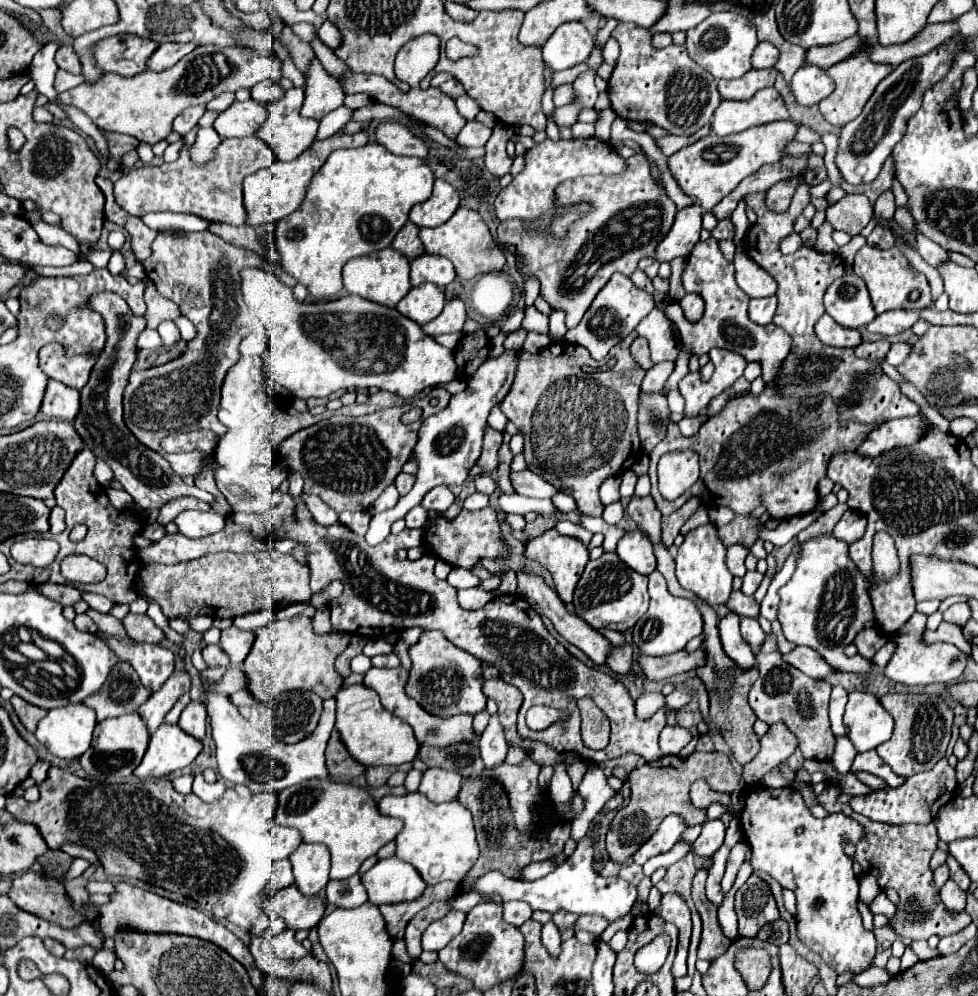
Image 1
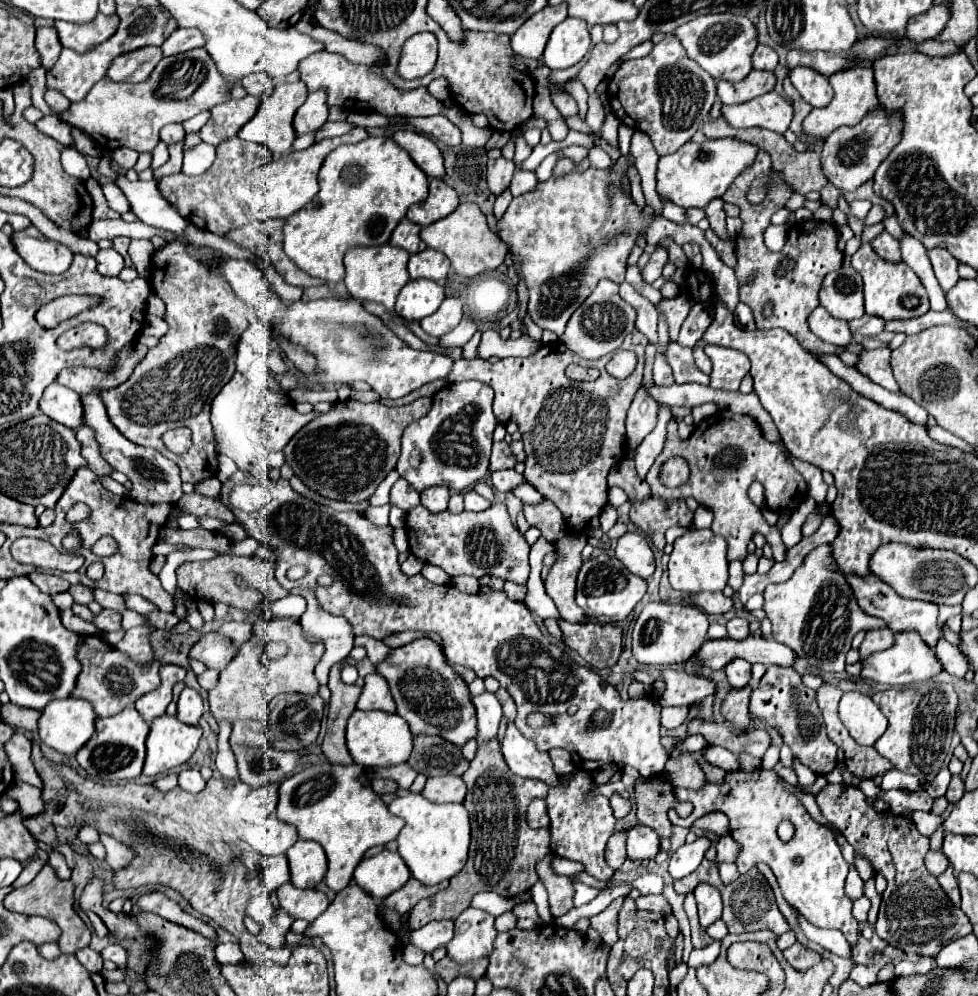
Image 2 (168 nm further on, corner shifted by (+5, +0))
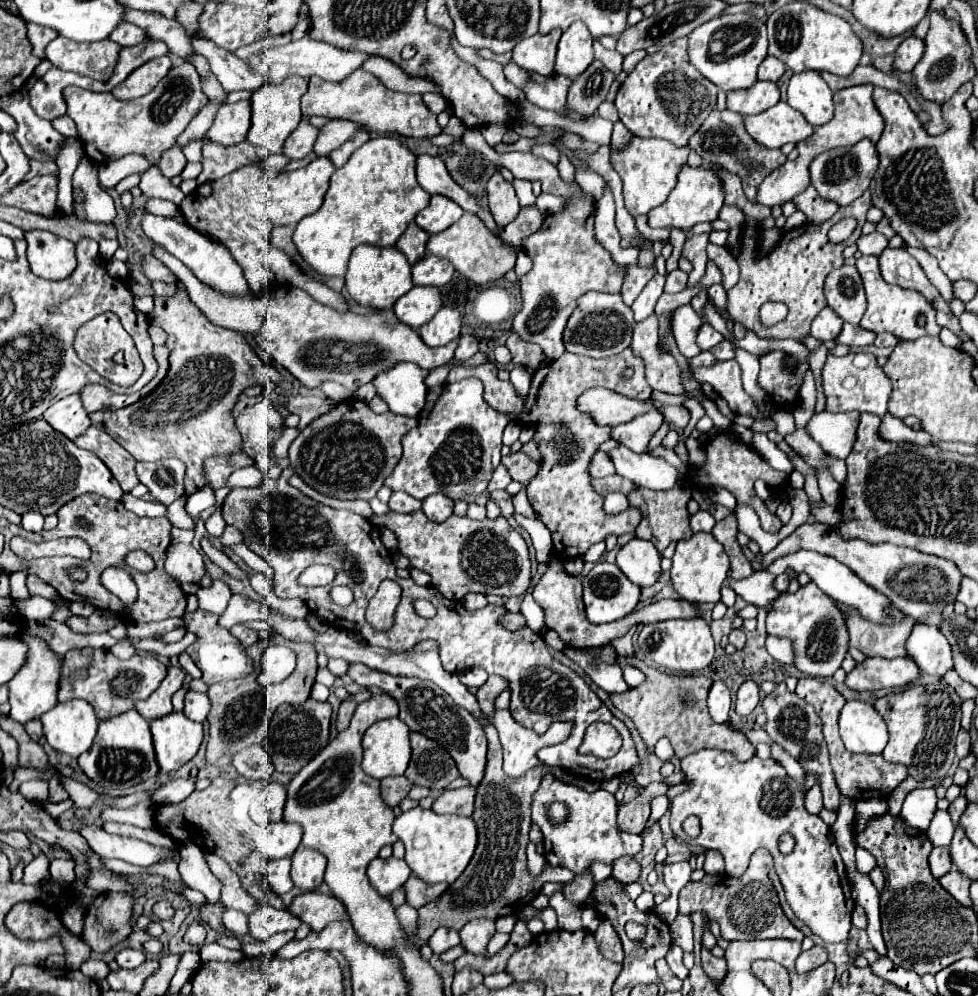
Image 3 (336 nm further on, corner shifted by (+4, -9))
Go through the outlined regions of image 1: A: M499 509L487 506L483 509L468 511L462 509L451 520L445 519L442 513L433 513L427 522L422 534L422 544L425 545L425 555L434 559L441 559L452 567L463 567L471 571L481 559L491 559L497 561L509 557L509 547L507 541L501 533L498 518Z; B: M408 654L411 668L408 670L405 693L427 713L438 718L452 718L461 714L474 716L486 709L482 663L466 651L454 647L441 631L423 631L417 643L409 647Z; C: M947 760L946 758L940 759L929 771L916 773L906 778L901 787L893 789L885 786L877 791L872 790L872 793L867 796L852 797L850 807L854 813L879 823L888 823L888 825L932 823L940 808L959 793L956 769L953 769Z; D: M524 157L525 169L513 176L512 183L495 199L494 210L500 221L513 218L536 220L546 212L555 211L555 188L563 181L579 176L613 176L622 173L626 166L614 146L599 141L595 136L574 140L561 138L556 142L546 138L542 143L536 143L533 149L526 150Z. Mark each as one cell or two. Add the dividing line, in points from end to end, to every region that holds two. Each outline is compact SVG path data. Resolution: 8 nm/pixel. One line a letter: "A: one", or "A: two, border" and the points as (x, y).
A: one
B: one
C: one
D: one

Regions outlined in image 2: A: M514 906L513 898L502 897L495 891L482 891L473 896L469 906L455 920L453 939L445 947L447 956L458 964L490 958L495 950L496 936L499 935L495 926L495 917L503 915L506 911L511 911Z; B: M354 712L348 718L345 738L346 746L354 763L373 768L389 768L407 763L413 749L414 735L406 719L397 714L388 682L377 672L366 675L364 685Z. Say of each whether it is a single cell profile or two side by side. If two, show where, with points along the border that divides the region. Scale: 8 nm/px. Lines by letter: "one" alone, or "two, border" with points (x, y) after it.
A: two, border (469, 906), (485, 910), (494, 917)
B: two, border (357, 708), (383, 709), (396, 714)

